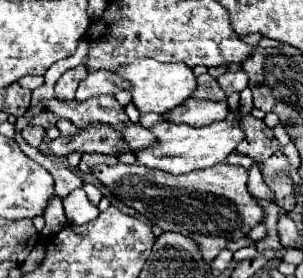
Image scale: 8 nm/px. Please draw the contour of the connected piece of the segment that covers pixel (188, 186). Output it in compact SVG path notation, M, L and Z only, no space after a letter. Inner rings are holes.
M117 163L93 167L93 175L107 185L115 197L135 207L163 231L179 231L195 239L205 261L213 261L229 241L247 237L247 233L265 219L265 209L247 191L247 169L239 165L219 163L207 169L191 171L183 177L175 177L137 163Z

